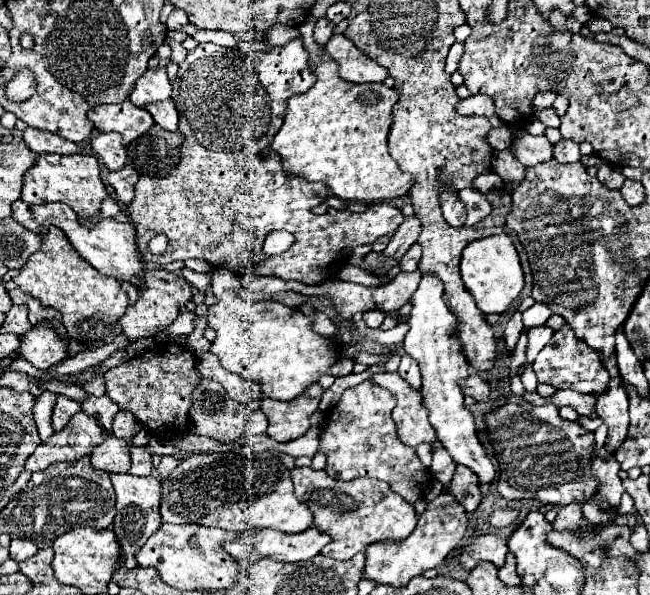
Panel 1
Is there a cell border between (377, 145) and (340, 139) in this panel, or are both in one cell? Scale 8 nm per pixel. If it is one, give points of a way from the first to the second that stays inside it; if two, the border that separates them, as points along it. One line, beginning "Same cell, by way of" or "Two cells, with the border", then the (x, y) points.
Same cell, by way of (360, 141)

